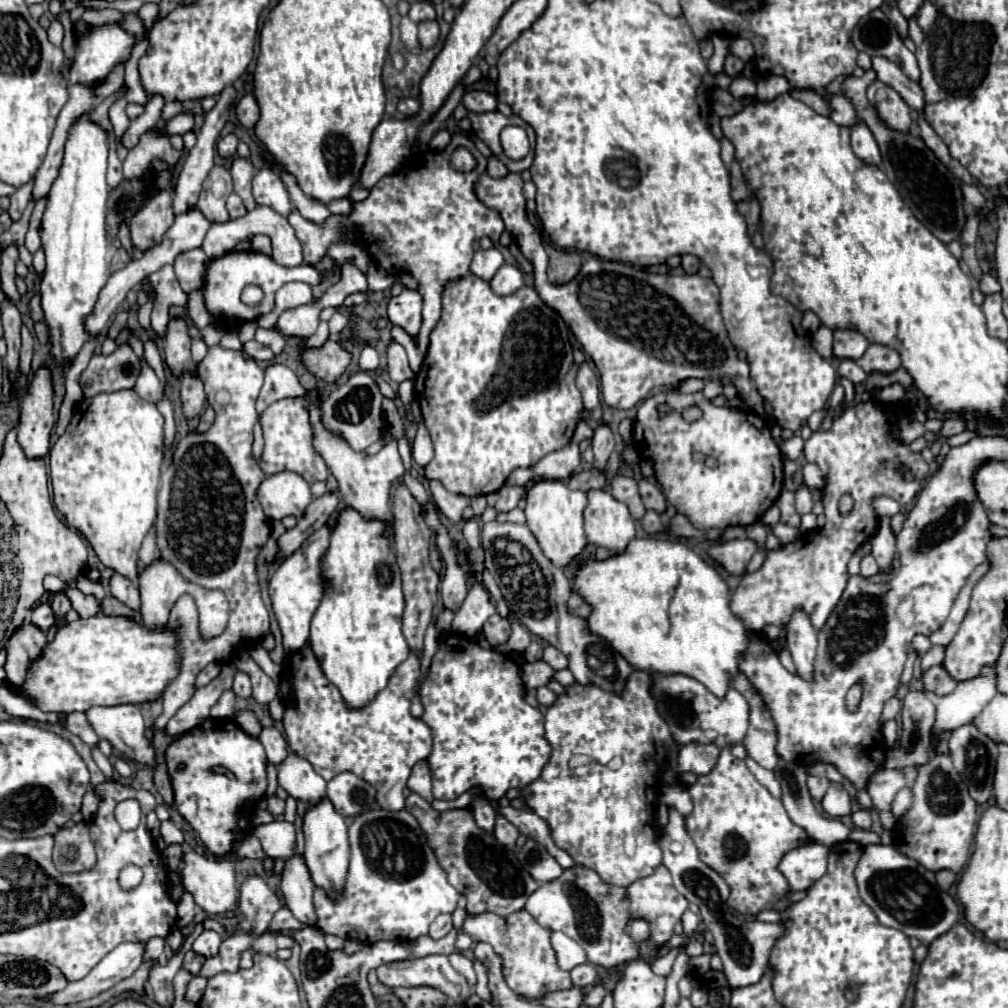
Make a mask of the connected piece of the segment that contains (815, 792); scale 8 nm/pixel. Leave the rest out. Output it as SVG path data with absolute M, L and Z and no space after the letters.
M808 777L808 789L810 789L810 795L812 795L812 799L818 803L818 801L822 801L822 797L824 797L824 793L828 791L828 787L830 787L830 781L826 779L826 777Z

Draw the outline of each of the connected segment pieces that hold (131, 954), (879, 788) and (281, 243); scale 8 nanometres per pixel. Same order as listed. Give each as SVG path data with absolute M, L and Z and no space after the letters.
M140 941L120 943L84 979L72 981L68 983L66 989L54 993L52 1001L58 1005L66 1005L66 1003L78 1003L78 1001L96 997L98 993L130 977L140 967L144 959L144 949L146 949L146 943L140 943Z
M880 769L876 771L868 783L866 783L866 791L868 795L872 797L872 803L874 803L874 809L878 811L880 815L880 821L882 821L882 827L892 831L894 829L894 823L898 821L894 817L894 813L890 811L890 803L894 799L894 795L902 789L902 787L912 787L916 779L916 771L914 775L902 775L902 771L890 771L890 769Z
M254 207L241 218L230 219L224 223L214 223L210 227L210 231L206 233L206 243L202 245L202 249L206 251L206 255L210 259L214 259L214 257L224 255L226 251L234 249L238 243L249 240L257 234L268 235L272 239L272 259L276 263L280 263L284 267L296 267L302 263L302 247L294 235L294 229L288 225L286 217L278 215L276 211L270 211L270 207Z

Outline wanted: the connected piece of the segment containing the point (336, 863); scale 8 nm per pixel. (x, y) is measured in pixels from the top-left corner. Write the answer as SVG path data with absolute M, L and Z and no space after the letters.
M320 799L318 803L310 805L304 815L304 859L310 869L310 875L314 879L314 885L326 889L330 895L336 895L342 889L342 883L346 879L346 867L348 867L348 833L346 833L346 821L340 813L336 813L330 799Z

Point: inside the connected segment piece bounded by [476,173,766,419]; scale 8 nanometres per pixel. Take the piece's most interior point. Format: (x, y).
(643, 330)

